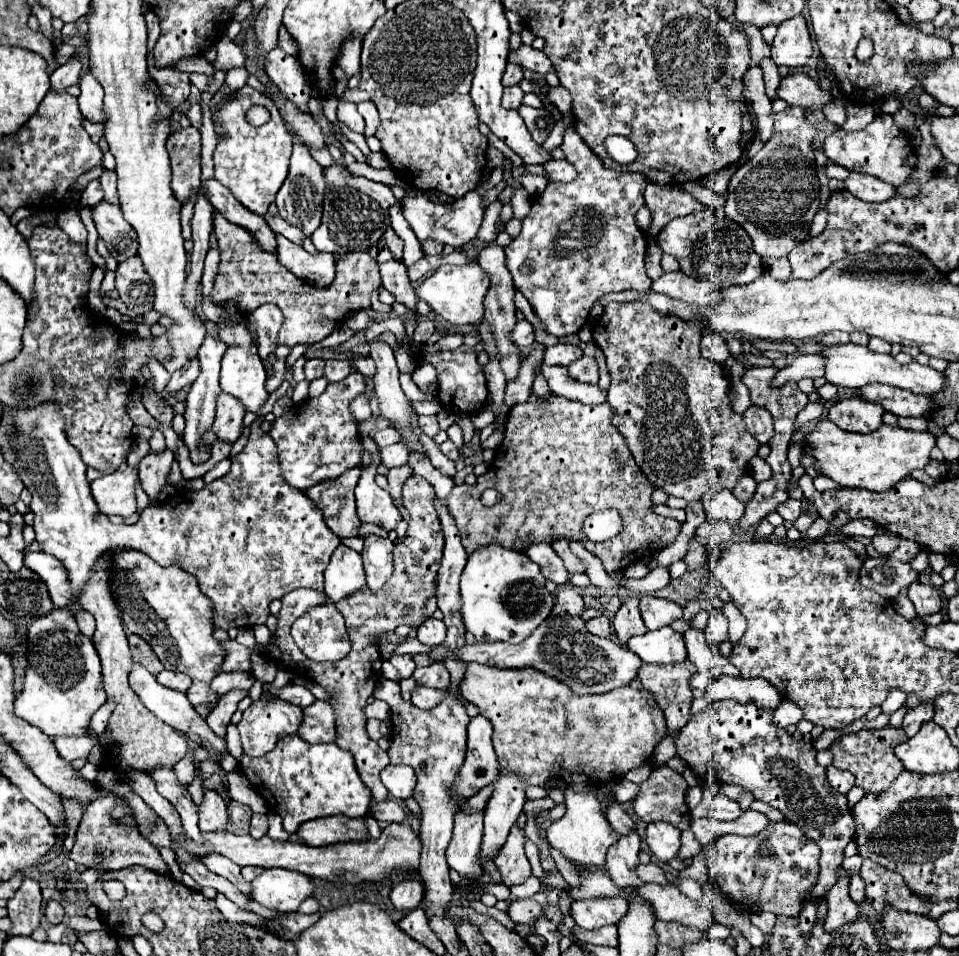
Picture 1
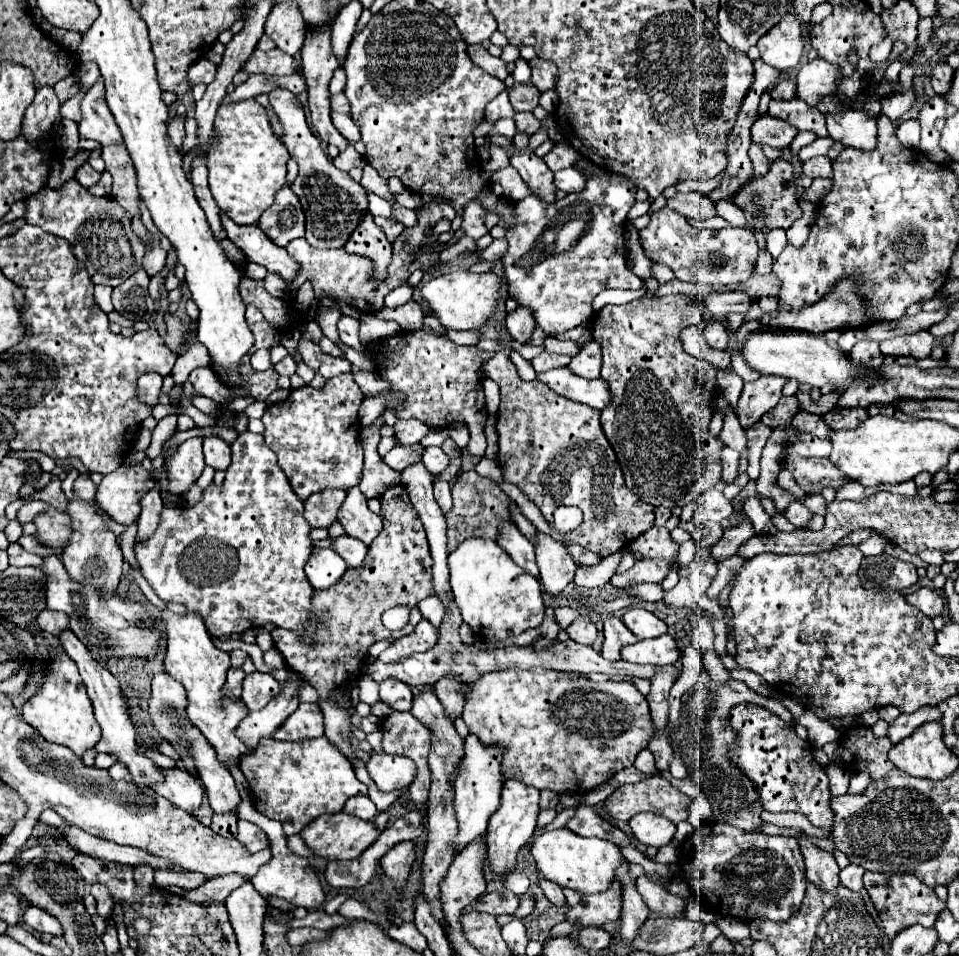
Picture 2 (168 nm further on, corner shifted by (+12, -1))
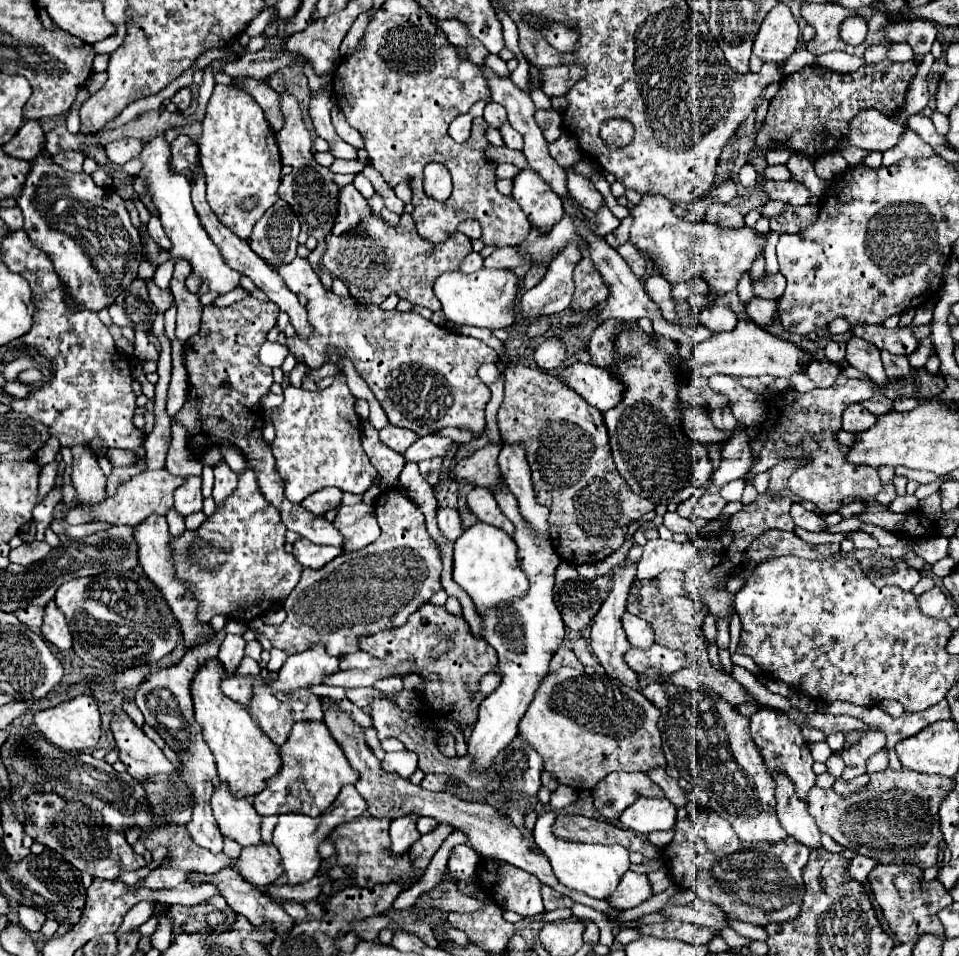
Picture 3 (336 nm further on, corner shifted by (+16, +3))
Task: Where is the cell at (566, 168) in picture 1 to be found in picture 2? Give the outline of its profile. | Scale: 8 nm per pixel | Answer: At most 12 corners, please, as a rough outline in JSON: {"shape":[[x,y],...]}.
{"shape":[[576,168],[554,174],[558,190],[580,192],[586,178]]}

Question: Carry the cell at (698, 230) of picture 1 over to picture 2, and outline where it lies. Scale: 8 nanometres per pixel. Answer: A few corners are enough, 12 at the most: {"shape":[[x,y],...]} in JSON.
{"shape":[[668,206],[640,244],[692,284],[750,278],[758,244],[746,228],[700,230]]}

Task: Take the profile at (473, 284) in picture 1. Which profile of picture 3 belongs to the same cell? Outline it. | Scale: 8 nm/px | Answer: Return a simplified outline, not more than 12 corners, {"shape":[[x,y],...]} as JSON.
{"shape":[[480,268],[442,274],[434,294],[456,326],[514,322],[518,278]]}

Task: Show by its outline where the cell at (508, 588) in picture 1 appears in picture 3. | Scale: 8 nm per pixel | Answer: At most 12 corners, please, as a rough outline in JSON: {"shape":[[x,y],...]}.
{"shape":[[484,522],[454,542],[454,582],[476,612],[528,592],[518,548]]}

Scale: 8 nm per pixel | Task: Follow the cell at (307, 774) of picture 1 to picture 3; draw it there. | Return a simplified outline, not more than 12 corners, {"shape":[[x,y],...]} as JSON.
{"shape":[[324,722],[294,724],[260,816],[316,818],[358,782]]}

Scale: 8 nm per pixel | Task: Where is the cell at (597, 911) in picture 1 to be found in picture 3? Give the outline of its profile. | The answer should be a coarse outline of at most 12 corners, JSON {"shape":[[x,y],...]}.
{"shape":[[626,872],[608,904],[636,908],[652,896],[646,874]]}

